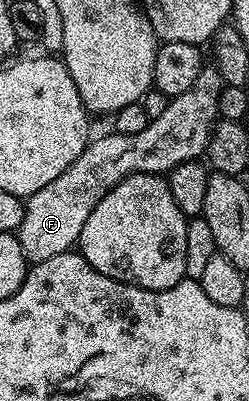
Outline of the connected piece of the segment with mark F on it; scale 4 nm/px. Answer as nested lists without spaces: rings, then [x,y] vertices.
[[[205,65],[198,80],[182,96],[171,99],[162,116],[149,120],[142,132],[118,134],[109,132],[105,138],[93,137],[87,148],[70,164],[58,180],[38,188],[24,202],[24,215],[18,231],[22,252],[31,263],[69,253],[79,243],[80,233],[90,220],[90,212],[124,178],[131,174],[167,175],[178,164],[195,162],[205,157],[208,138],[218,121],[218,99],[222,81],[216,67]]]

